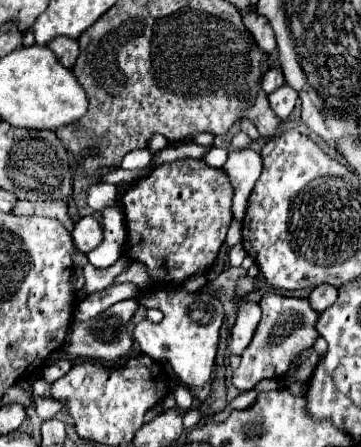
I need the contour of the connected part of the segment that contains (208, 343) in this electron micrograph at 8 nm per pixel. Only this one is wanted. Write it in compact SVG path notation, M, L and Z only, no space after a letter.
M176 286L152 292L150 296L144 298L144 306L162 310L164 320L160 324L152 324L148 320L136 324L134 340L138 342L140 350L154 360L168 362L182 384L190 388L204 386L212 374L218 346L218 330L224 320L222 302L208 292L188 292Z

